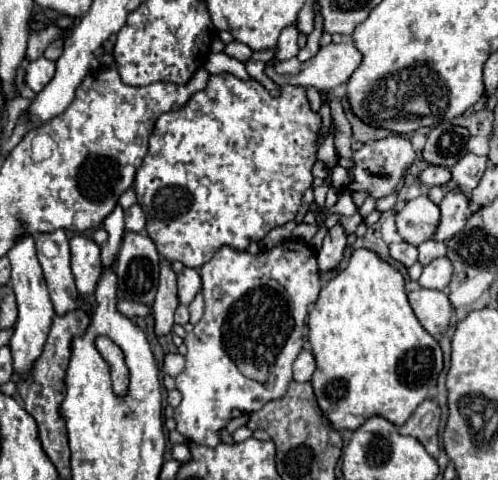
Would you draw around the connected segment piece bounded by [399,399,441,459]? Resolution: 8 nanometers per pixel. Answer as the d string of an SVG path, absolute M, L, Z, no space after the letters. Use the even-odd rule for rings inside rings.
M425 399L415 413L399 427L401 435L413 435L423 443L427 453L437 459L439 455L439 421L441 409L433 399Z

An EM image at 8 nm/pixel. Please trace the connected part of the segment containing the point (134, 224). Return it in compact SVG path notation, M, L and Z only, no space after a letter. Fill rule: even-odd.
M135 203L135 205L131 205L127 211L125 211L125 229L127 231L137 231L137 233L141 233L143 229L145 229L145 215L143 215L143 211L141 211L141 207Z

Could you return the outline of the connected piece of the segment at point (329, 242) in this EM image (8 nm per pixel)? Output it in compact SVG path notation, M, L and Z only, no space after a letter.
M335 223L331 229L327 229L327 235L323 239L323 245L317 253L317 261L319 261L319 269L321 271L331 271L333 267L339 265L339 261L343 259L343 251L347 245L347 235L341 223Z

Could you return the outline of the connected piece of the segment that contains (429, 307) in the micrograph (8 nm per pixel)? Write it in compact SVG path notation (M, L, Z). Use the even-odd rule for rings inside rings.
M415 289L409 293L409 303L419 319L419 323L433 335L439 337L451 321L453 305L443 291L431 291L431 289Z

